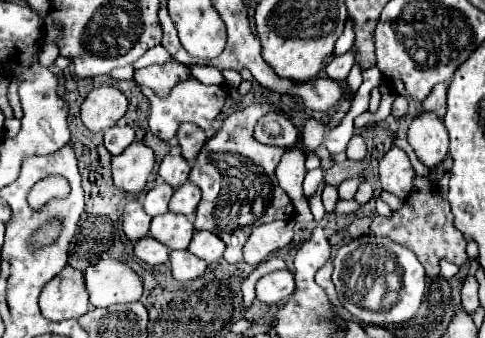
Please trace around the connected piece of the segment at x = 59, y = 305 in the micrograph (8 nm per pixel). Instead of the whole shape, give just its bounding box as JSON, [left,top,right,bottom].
[40,265,88,321]

